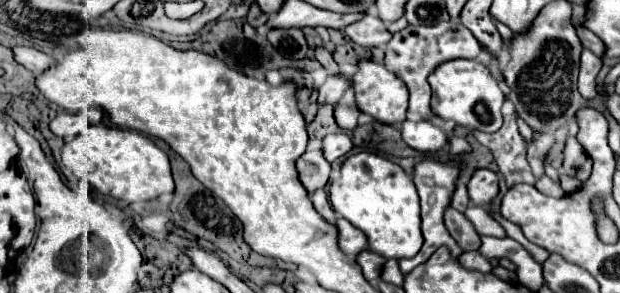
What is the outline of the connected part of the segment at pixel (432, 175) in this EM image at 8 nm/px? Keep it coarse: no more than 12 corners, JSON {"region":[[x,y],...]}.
{"region":[[461,161],[415,163],[425,243],[401,259],[406,275],[435,249],[463,251],[449,235],[443,213],[451,203]]}

